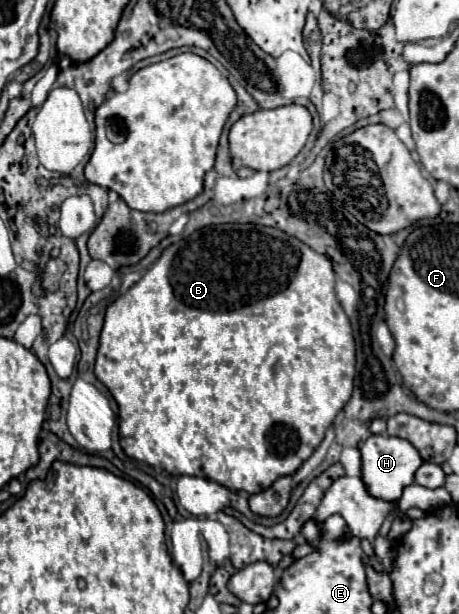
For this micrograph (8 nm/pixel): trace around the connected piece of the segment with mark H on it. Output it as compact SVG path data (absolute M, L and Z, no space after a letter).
M387 434L369 436L363 442L363 446L359 446L359 450L363 458L361 478L365 482L365 488L373 498L379 498L385 502L399 500L403 490L415 482L415 472L423 464L423 458L415 450L415 446L411 446L411 442L403 442L401 438L391 438Z

